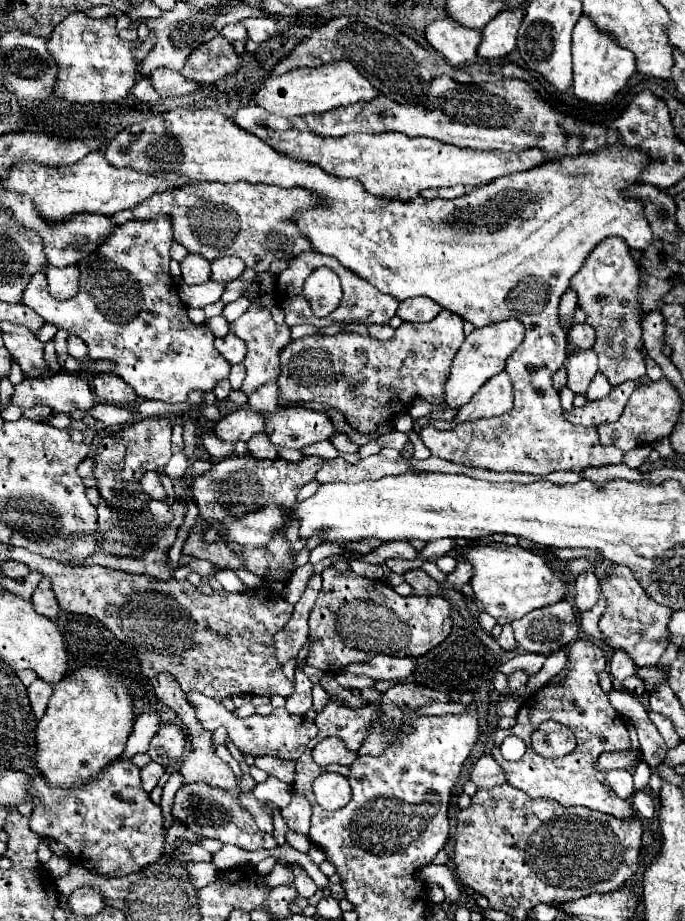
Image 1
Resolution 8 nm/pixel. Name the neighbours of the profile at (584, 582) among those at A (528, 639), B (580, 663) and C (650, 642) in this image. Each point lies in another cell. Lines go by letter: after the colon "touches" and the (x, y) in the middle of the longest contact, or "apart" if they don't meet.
A: touches (574, 612)
B: apart
C: touches (598, 586)

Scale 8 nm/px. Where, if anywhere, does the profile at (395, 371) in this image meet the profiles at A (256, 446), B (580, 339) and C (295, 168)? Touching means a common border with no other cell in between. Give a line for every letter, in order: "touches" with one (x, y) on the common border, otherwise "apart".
A: apart
B: apart
C: touches (455, 313)

